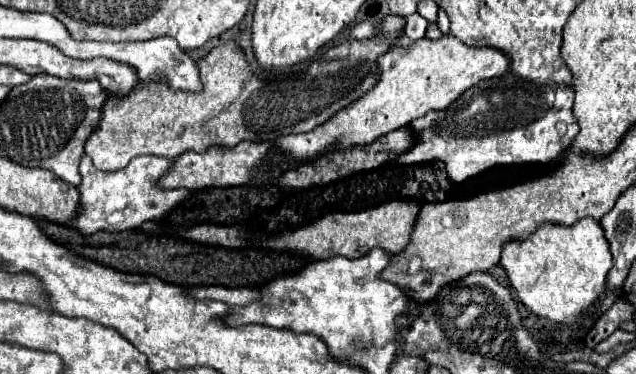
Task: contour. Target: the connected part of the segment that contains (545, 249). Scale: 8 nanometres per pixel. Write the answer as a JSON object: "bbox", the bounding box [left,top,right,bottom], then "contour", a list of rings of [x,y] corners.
{"bbox":[500,217,612,323],"contour":[[[584,217],[574,225],[554,225],[542,223],[528,239],[514,239],[502,247],[500,265],[506,271],[510,287],[516,291],[518,299],[536,315],[546,317],[554,323],[572,323],[580,313],[584,313],[600,295],[606,293],[606,275],[612,269],[612,255],[608,241],[604,239],[602,227],[592,219]]]}

